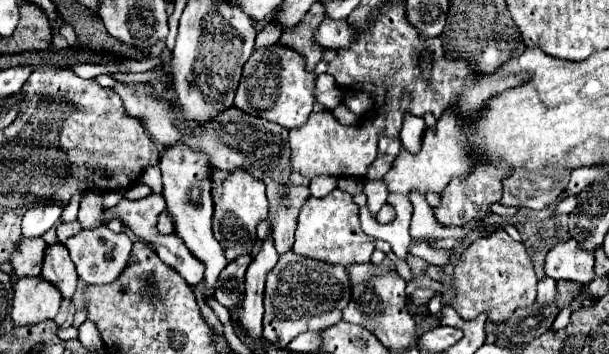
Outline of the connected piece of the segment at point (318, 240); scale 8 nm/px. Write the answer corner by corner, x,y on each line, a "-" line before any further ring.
336,188
324,198
308,198
304,208
300,210
294,252
300,256
310,256
328,264
350,268
356,262
370,262
370,256
374,252
374,238
362,232
358,206
352,202
352,196

